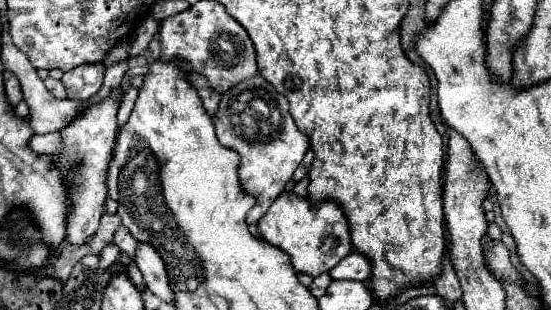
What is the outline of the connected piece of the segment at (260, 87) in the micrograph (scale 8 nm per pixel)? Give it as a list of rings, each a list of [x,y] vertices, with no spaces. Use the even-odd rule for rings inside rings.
[[[261,75],[243,79],[221,95],[217,119],[217,139],[221,145],[233,149],[241,157],[239,177],[245,191],[257,197],[255,207],[247,215],[247,223],[255,225],[271,207],[271,203],[283,193],[293,171],[309,149],[309,137],[297,129],[289,113],[287,97],[277,93],[275,87]]]

